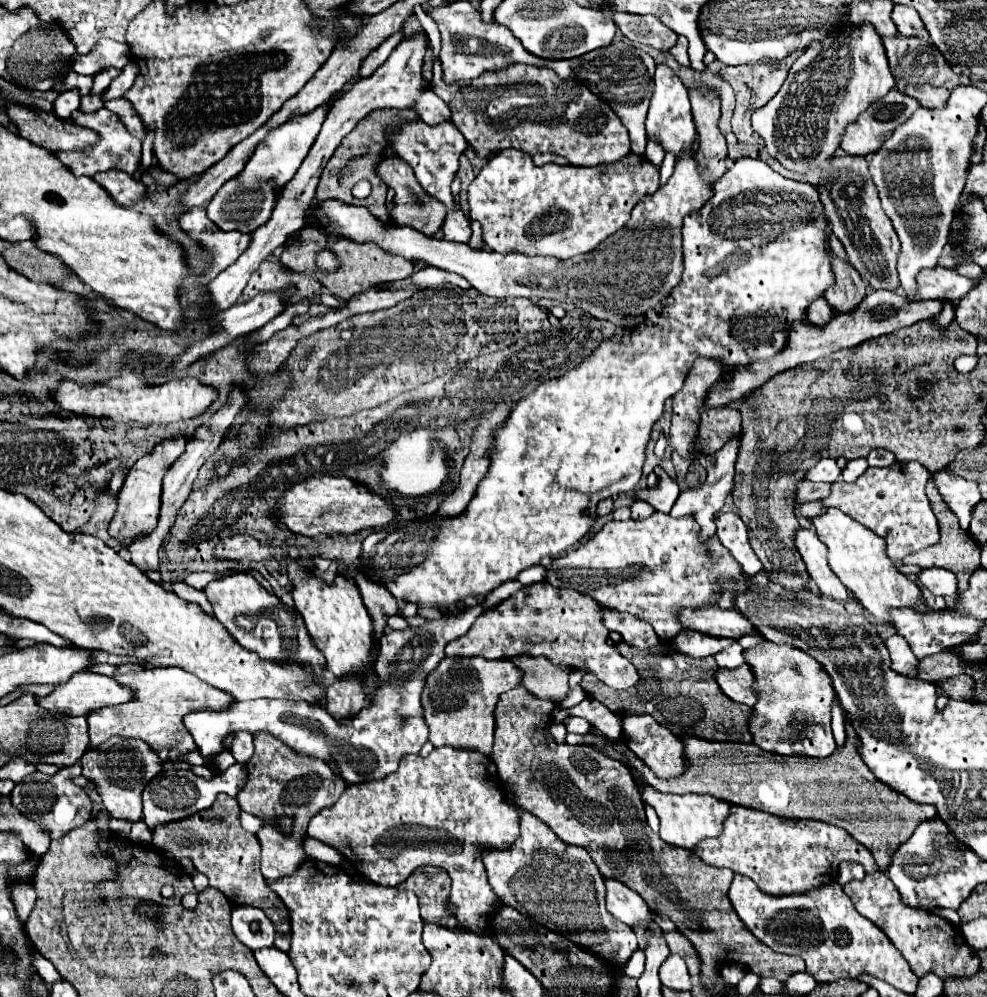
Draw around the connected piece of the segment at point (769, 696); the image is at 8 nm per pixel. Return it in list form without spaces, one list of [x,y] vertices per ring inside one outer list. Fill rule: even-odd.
[[[745,634],[737,642],[745,650],[745,663],[749,663],[753,675],[757,677],[757,683],[753,685],[757,693],[757,705],[753,705],[753,713],[749,717],[749,733],[763,751],[773,755],[805,755],[825,759],[835,749],[841,749],[845,745],[845,719],[839,703],[835,701],[831,677],[817,659],[789,643],[766,643],[768,641],[758,634]]]

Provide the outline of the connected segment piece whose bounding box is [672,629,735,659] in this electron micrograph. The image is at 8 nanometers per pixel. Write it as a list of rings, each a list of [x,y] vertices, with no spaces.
[[[683,629],[672,640],[672,645],[676,651],[681,651],[683,655],[701,659],[701,657],[709,657],[709,655],[723,651],[727,645],[731,645],[734,641],[729,638],[716,638],[697,631]]]

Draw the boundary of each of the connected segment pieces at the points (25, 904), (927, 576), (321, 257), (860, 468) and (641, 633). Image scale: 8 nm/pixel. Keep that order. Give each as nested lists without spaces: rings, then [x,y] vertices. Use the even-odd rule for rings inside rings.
[[[31,879],[11,881],[11,897],[13,897],[13,905],[17,909],[17,917],[25,925],[33,905],[35,905],[35,899],[37,899],[35,889],[33,889],[33,881]]]
[[[931,567],[931,569],[923,569],[919,573],[919,583],[923,587],[927,587],[931,593],[941,595],[945,599],[951,599],[955,595],[957,589],[957,579],[951,571],[941,569],[941,567]]]
[[[321,251],[321,253],[317,253],[317,267],[323,273],[335,273],[337,267],[339,267],[339,261],[337,261],[337,257],[333,253]]]
[[[857,459],[857,461],[849,461],[847,463],[847,467],[843,469],[843,481],[847,481],[847,483],[853,483],[861,473],[865,473],[865,469],[867,469],[867,461],[865,459]]]
[[[603,609],[603,621],[609,631],[621,635],[621,639],[637,649],[649,649],[661,643],[661,639],[653,633],[651,625],[645,621],[637,621],[637,617],[621,617],[621,613],[613,613],[613,609]]]

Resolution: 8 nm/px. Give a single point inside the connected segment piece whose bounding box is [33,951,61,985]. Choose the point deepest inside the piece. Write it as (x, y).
(46, 970)

